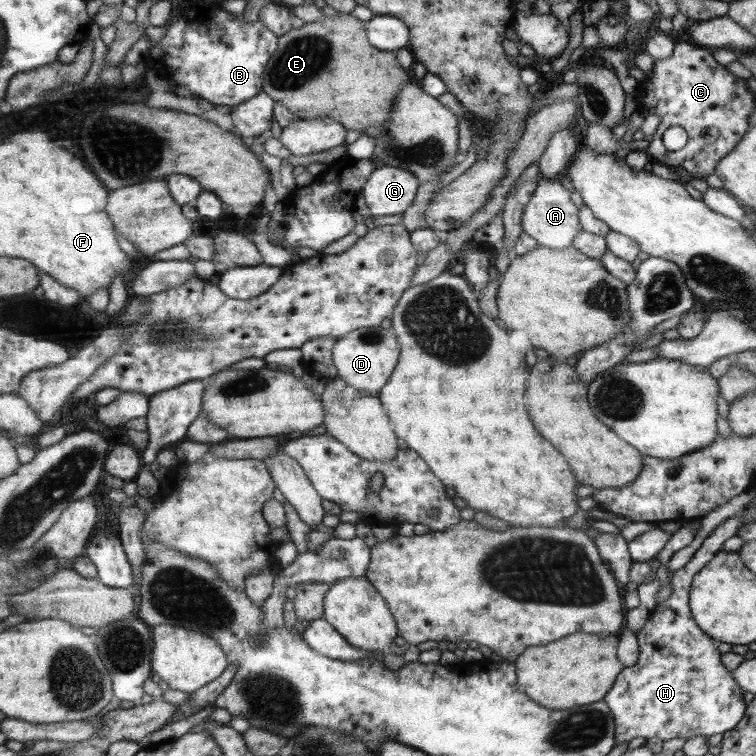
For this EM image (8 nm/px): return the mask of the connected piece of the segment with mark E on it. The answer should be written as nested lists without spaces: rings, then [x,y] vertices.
[[[342,13],[337,17],[327,17],[318,22],[305,23],[299,29],[279,37],[278,48],[266,66],[263,77],[263,92],[287,106],[295,117],[300,119],[321,119],[343,123],[348,130],[360,130],[374,124],[382,124],[391,116],[395,106],[395,97],[408,82],[415,82],[413,70],[403,68],[396,59],[396,52],[385,51],[372,46],[367,37],[367,25],[351,16]]]

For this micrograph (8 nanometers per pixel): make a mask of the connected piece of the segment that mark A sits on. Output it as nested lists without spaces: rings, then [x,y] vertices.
[[[540,178],[533,197],[528,201],[522,215],[522,228],[533,236],[540,246],[552,250],[564,250],[574,245],[575,238],[582,233],[583,225],[578,222],[578,208],[570,198],[570,192],[560,184],[560,180]]]

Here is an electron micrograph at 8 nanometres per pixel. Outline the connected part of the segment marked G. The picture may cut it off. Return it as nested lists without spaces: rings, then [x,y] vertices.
[[[380,165],[368,177],[359,198],[369,206],[373,216],[401,215],[414,204],[419,183],[412,171]]]

